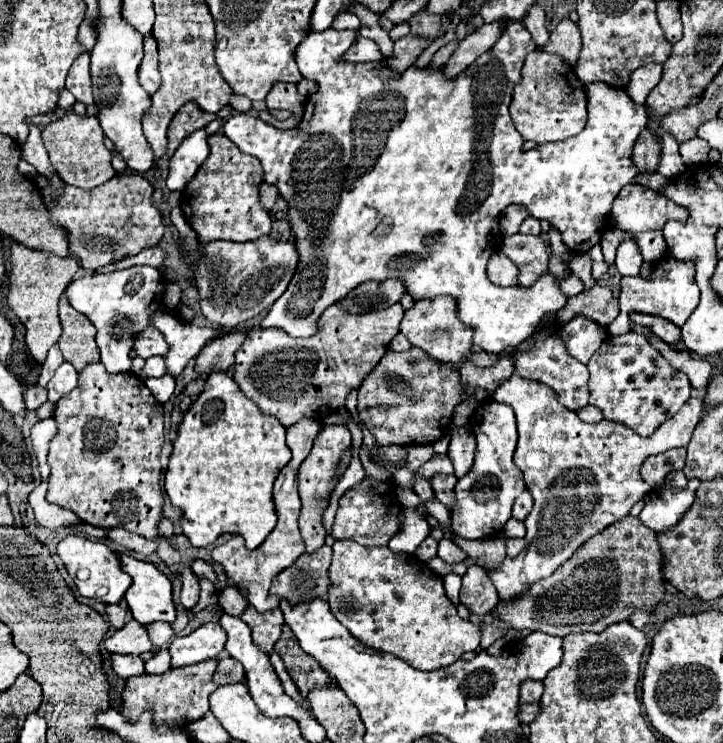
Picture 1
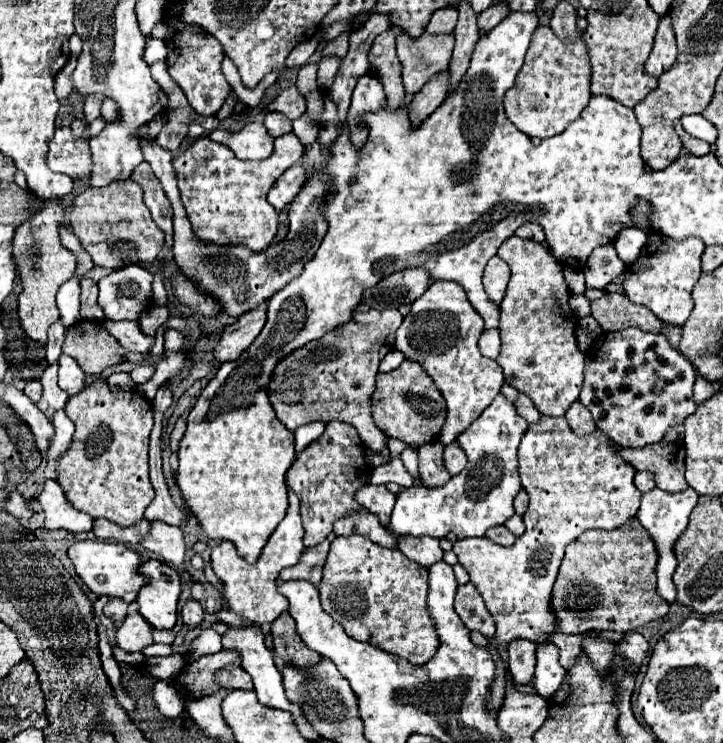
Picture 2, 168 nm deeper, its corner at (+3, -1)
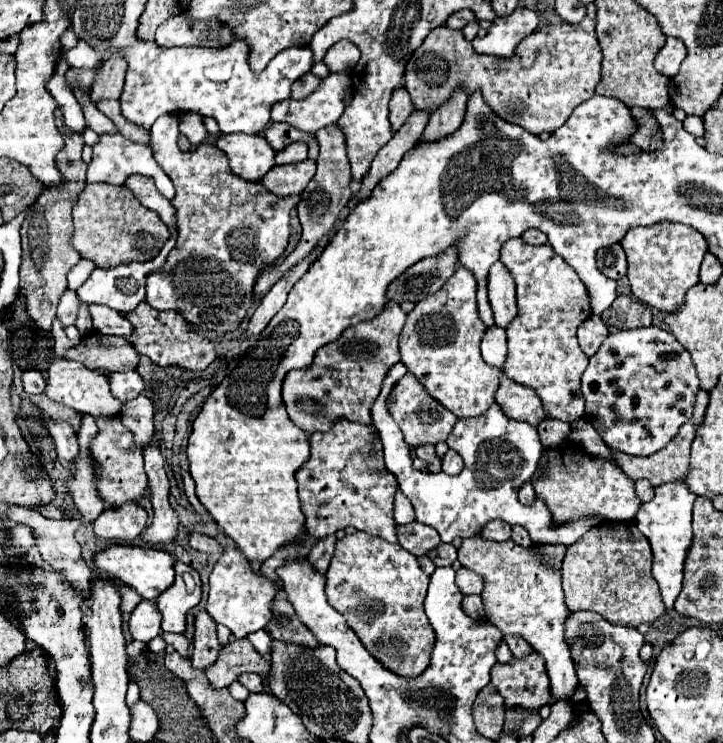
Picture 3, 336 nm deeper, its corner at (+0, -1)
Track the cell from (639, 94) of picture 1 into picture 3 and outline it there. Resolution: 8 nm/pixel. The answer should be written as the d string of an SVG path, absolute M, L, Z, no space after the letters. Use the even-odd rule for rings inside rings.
M668 37L666 45L658 51L658 55L654 59L654 67L658 73L662 73L666 77L674 77L678 73L678 67L684 57L686 57L684 43L676 37Z

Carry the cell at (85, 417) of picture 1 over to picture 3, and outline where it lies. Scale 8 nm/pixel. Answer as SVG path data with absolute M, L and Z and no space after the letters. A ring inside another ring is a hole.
M96 417L98 433L90 439L90 455L98 469L98 493L106 507L120 507L124 503L136 503L148 489L148 475L144 471L142 449L134 443L134 433L122 425L120 417Z

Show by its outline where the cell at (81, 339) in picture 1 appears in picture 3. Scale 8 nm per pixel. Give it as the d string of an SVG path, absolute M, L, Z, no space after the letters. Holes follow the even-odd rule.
M96 331L82 337L76 347L70 347L66 359L80 361L88 369L100 369L102 373L130 371L138 365L138 353L126 339Z

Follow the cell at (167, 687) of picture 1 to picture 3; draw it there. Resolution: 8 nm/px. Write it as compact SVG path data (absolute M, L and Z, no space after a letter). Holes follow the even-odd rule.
M234 639L224 645L218 653L218 659L206 667L206 677L214 689L224 689L246 671L262 675L270 671L270 665L262 661L262 655L246 639Z

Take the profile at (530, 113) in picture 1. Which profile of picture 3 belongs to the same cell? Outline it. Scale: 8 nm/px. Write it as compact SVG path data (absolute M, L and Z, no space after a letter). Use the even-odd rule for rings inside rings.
M584 17L576 25L566 25L566 23L548 25L548 27L542 27L538 31L534 31L524 41L520 41L516 57L498 59L498 57L474 53L472 45L462 37L460 31L454 31L454 29L448 29L446 25L440 25L440 27L430 31L430 35L424 39L424 43L414 51L414 55L406 63L404 85L410 93L412 103L416 105L416 109L424 109L424 111L430 111L430 113L446 97L450 97L452 89L458 87L458 85L464 87L468 95L472 91L480 89L482 95L484 95L484 101L502 119L506 119L510 123L516 123L516 125L524 127L526 131L534 133L534 135L554 133L570 117L574 107L578 107L580 103L584 103L586 99L590 99L594 95L594 89L600 81L602 53L600 53L600 45L598 45L594 27L596 27L596 23L590 17Z

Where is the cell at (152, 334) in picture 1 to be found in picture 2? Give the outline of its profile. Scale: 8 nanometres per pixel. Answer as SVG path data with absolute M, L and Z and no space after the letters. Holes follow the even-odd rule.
M103 319L101 325L105 325L105 329L127 351L147 353L147 349L151 349L151 345L153 345L153 337L145 337L145 333L139 331L139 325L137 323L131 323L131 321L107 321L107 319Z

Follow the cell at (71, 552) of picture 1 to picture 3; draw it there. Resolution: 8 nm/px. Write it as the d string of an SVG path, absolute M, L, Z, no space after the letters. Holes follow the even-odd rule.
M110 545L108 549L94 553L92 557L92 565L100 577L132 587L142 599L156 599L174 583L174 563L176 559L170 553L140 545Z

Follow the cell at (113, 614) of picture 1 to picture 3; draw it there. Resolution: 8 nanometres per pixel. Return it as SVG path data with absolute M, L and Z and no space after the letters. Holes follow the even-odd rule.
M122 587L120 589L120 595L122 595L122 603L120 603L120 611L124 615L130 615L132 609L142 601L142 597L138 597L130 587Z

